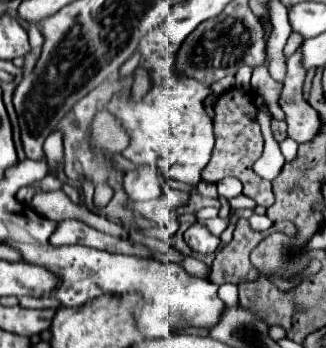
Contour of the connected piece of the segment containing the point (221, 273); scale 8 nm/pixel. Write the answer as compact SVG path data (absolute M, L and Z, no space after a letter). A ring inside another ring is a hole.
M240 218L238 226L234 230L232 242L226 244L222 250L216 252L216 258L210 268L210 282L214 284L224 284L224 282L246 282L246 280L256 280L260 272L252 266L250 262L250 252L260 244L264 238L252 238L250 236L268 236L272 232L284 232L288 236L296 236L296 228L292 222L278 222L266 232L254 232L248 224L248 220Z

